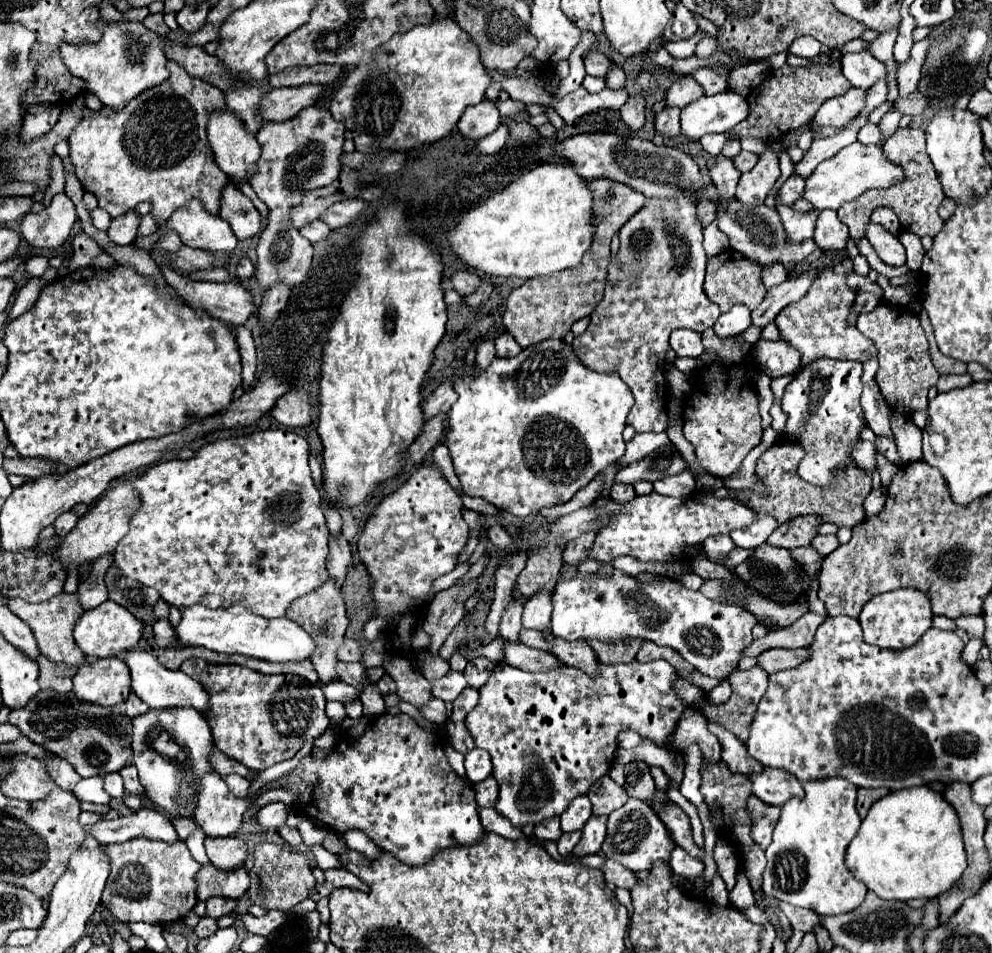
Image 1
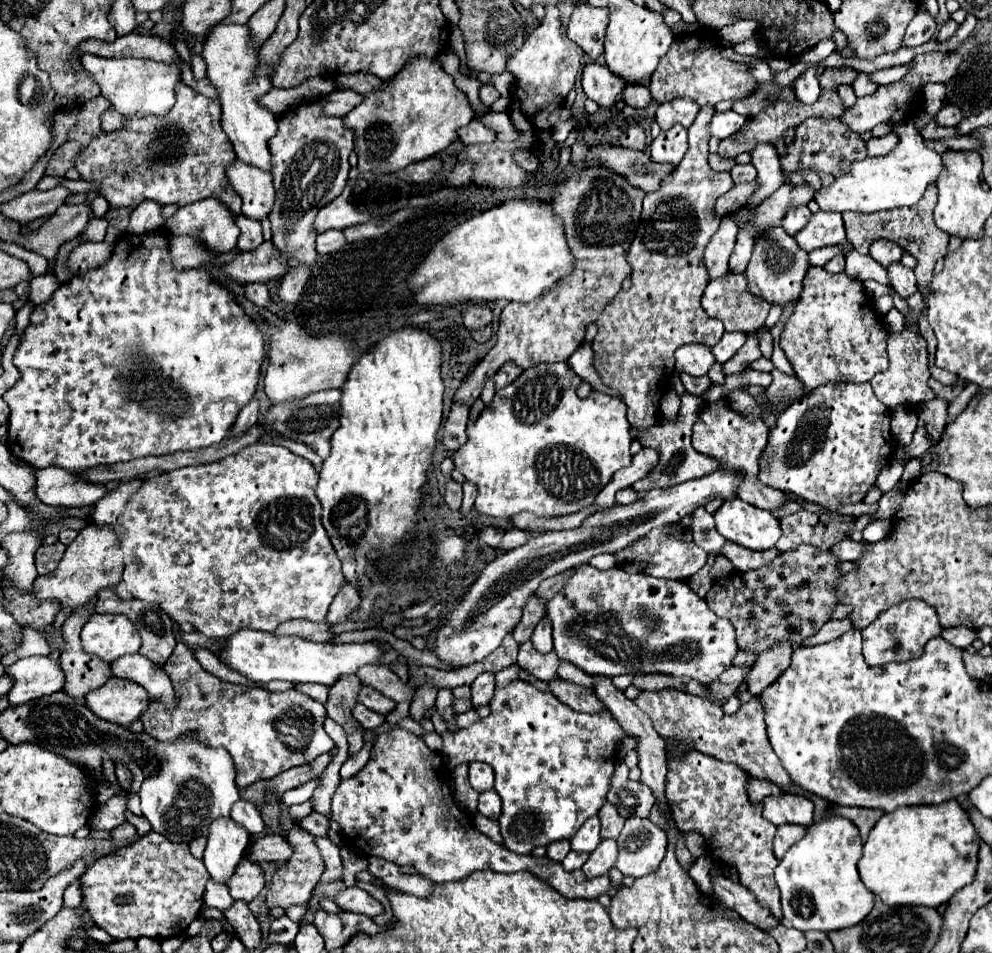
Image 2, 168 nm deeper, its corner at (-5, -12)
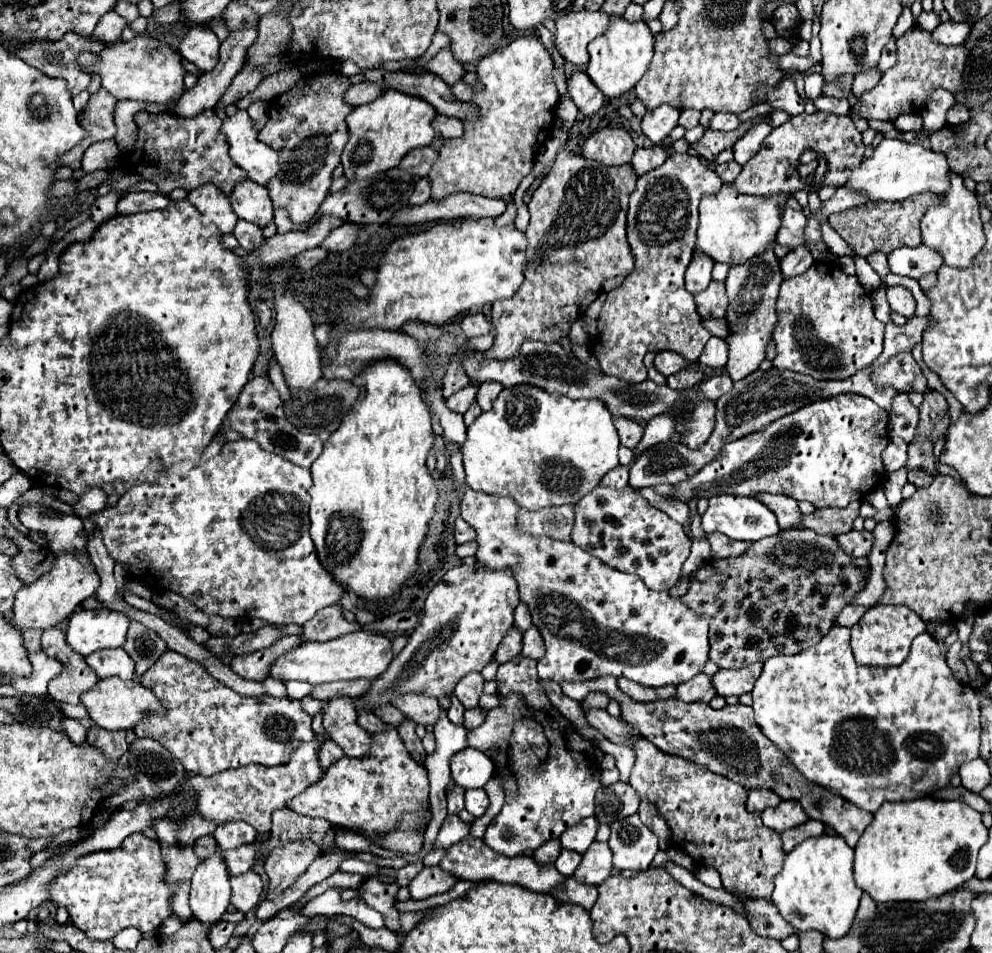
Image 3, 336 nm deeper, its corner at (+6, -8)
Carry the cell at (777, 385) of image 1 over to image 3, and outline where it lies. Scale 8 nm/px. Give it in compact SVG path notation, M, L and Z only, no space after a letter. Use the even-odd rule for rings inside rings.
M815 262L815 264L821 266L811 266L801 276L785 278L781 284L781 292L777 300L779 318L773 330L773 342L777 348L773 366L779 370L793 370L799 374L807 374L817 380L843 380L871 366L879 358L879 354L883 352L885 324L875 318L871 296L859 284L857 276L847 276L839 266L833 264L829 264L829 270L827 266L823 266L825 262Z

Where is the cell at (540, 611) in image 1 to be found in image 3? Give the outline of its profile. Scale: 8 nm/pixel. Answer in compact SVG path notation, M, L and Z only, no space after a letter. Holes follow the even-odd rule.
M531 626L525 634L523 634L523 656L527 658L535 658L541 660L545 654L545 644L541 640L541 634L535 626Z

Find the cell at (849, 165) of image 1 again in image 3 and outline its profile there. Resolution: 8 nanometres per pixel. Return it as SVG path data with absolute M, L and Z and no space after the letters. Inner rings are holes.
M883 140L871 158L863 158L863 162L853 168L851 178L845 182L845 188L863 192L869 200L889 200L901 202L919 192L935 192L943 194L949 188L949 164L943 154L933 152L931 148L923 148L921 144L903 142L903 140Z

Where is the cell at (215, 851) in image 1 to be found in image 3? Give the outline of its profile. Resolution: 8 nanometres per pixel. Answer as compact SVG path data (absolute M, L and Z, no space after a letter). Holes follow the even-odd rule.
M253 870L245 872L245 874L239 874L239 876L231 876L231 888L233 888L233 894L231 894L231 904L239 910L239 912L249 912L261 892L263 892L263 882L261 882L261 876Z

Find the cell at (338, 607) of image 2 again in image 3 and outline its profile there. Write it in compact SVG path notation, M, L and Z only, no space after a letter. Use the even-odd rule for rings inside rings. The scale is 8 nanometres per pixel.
M333 604L323 608L321 612L317 612L317 616L313 616L313 620L309 620L303 628L303 638L305 640L333 640L341 634L357 632L362 630L362 625L357 622L347 622L341 606Z

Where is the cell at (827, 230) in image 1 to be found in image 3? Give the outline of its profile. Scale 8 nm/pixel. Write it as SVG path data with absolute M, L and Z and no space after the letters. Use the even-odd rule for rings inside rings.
M799 246L795 250L791 250L783 260L781 260L781 270L783 270L783 278L791 278L797 274L803 274L811 264L813 264L813 254L807 246Z

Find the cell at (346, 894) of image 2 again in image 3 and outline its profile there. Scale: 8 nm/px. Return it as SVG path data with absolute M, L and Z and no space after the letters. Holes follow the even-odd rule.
M367 878L359 888L359 898L373 910L381 912L389 930L399 930L399 912L395 910L395 894L399 886L381 882L379 878Z

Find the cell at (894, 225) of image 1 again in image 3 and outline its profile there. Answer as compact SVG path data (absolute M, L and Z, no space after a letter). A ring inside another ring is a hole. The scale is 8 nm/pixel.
M871 252L871 256L867 258L867 262L871 264L871 268L885 278L889 274L889 266L887 266L887 256L883 256L883 252Z

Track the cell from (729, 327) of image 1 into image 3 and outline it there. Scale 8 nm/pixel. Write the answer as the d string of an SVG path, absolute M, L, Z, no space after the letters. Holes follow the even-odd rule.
M711 336L699 356L699 362L703 362L709 368L723 366L723 364L727 364L727 350L729 350L729 344L723 338Z

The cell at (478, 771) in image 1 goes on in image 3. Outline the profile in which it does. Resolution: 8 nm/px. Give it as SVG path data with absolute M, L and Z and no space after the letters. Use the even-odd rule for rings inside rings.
M465 748L451 758L451 778L463 788L483 788L493 776L493 762L475 748Z

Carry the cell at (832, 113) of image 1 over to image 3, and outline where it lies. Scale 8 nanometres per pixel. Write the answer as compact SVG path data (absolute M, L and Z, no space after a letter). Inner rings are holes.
M919 26L907 30L899 40L897 40L897 64L889 68L879 84L863 92L857 98L857 106L851 108L849 116L865 118L865 120L887 120L895 122L899 114L911 114L919 112L923 106L923 100L935 90L935 88L945 88L949 92L957 92L963 88L961 76L965 68L965 48L963 46L943 46L933 42L931 34L921 30Z

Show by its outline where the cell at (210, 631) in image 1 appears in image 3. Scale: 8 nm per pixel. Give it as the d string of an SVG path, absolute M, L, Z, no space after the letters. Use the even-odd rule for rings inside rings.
M353 632L327 642L303 642L297 648L281 654L269 668L269 676L277 680L301 680L309 684L353 680L353 678L375 678L391 664L391 640L375 632Z

